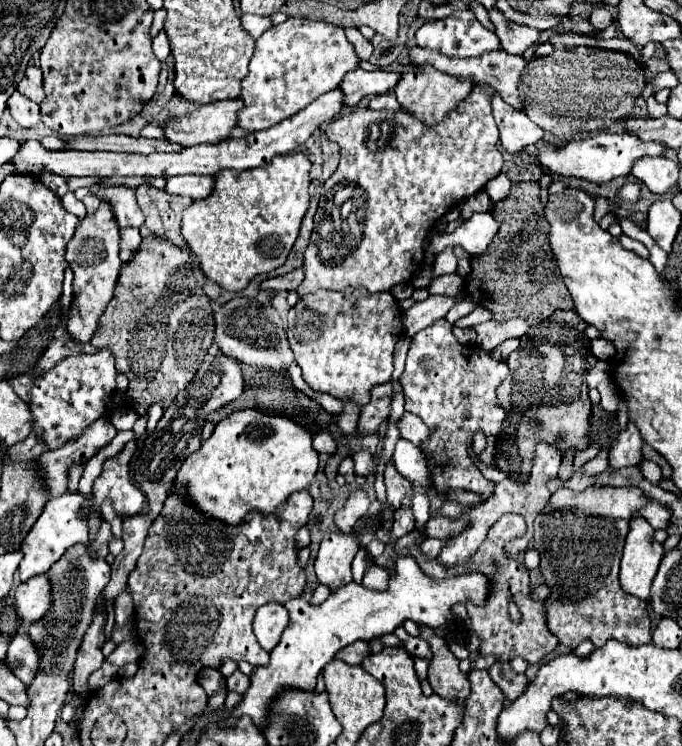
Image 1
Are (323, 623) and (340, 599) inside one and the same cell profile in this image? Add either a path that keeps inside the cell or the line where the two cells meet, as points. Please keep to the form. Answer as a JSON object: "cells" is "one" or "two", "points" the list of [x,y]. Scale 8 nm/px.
{"cells":"one","points":[[328,612]]}

